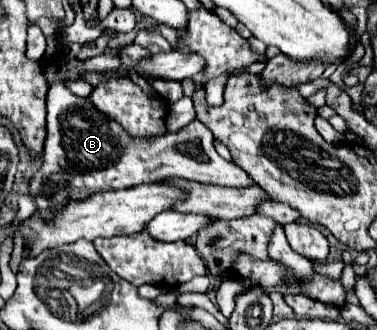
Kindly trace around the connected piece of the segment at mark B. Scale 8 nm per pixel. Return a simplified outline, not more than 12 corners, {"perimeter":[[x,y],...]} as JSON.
{"perimeter":[[64,82],[48,90],[40,210],[184,178],[258,186],[194,118],[132,140]]}

